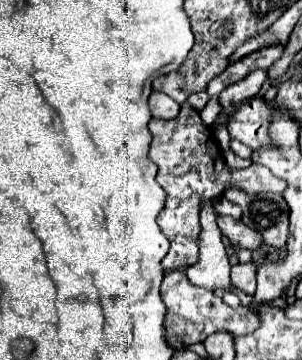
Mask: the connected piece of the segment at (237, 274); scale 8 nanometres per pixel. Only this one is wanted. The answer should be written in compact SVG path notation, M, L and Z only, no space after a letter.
M237 263L231 267L231 281L237 289L253 295L255 293L255 273L257 273L257 265L255 263Z

